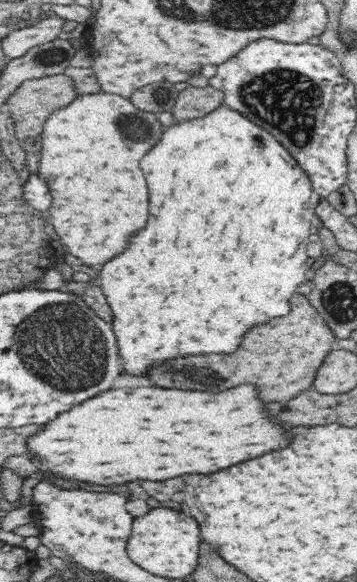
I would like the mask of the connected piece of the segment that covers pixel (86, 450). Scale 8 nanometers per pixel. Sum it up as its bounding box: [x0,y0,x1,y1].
[26,385,288,485]

